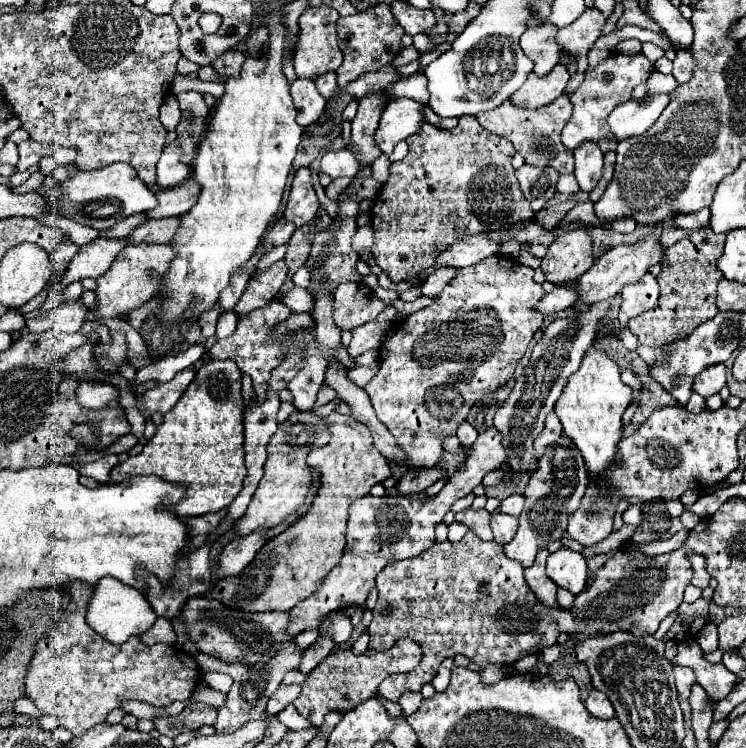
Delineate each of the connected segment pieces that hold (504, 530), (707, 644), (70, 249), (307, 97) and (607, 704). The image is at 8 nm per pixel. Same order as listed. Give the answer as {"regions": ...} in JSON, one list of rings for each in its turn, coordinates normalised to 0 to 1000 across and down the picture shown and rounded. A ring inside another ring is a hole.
{"regions":[[[[661,686],[658,689],[658,707],[664,715],[664,723],[669,729],[682,726],[694,706],[694,691],[677,689],[677,686]]],[[[948,833],[940,846],[934,849],[934,860],[942,868],[942,873],[956,873],[961,868],[961,836]]],[[[90,325],[90,328],[79,330],[74,338],[68,338],[68,346],[71,346],[71,352],[74,352],[74,362],[76,362],[76,365],[87,365],[90,354],[95,352],[95,346],[98,346],[98,341],[101,341],[103,336],[106,336],[106,330],[103,330],[101,325]]],[[[395,106],[390,114],[390,130],[398,143],[398,164],[403,170],[425,164],[425,159],[433,154],[438,135],[428,127],[420,108],[412,106]]],[[[792,921],[792,924],[790,924],[790,932],[787,932],[787,937],[784,937],[784,945],[790,948],[792,956],[806,959],[806,961],[816,961],[816,959],[824,956],[822,943],[819,943],[819,937],[814,934],[814,929],[808,929],[808,924],[800,924],[800,921]]]]}

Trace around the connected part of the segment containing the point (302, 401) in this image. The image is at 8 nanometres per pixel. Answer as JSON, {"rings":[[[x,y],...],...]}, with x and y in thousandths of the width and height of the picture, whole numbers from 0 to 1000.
{"rings":[[[420,451],[420,459],[414,461],[414,469],[412,469],[412,491],[406,491],[395,501],[395,507],[387,512],[387,523],[393,525],[395,544],[403,547],[403,549],[420,547],[425,523],[428,523],[428,517],[433,515],[433,507],[436,507],[438,483],[436,483],[436,475],[425,464],[428,461]]]}

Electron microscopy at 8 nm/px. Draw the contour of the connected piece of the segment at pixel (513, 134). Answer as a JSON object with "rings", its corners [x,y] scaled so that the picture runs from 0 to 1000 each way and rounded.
{"rings":[[[752,127],[733,143],[723,146],[696,146],[685,135],[674,135],[669,143],[658,148],[647,148],[639,154],[639,162],[658,178],[672,180],[688,191],[688,197],[704,210],[709,221],[741,223],[749,231],[768,231],[768,202],[760,202],[752,191],[752,172],[757,170],[760,159],[765,156],[765,135],[760,127]]]}

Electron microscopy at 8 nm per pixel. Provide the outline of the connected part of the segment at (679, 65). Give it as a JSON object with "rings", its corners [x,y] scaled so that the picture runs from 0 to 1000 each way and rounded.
{"rings":[[[908,66],[908,76],[902,82],[902,103],[910,108],[910,111],[918,111],[921,106],[926,106],[926,98],[929,98],[929,74],[924,66]]]}

